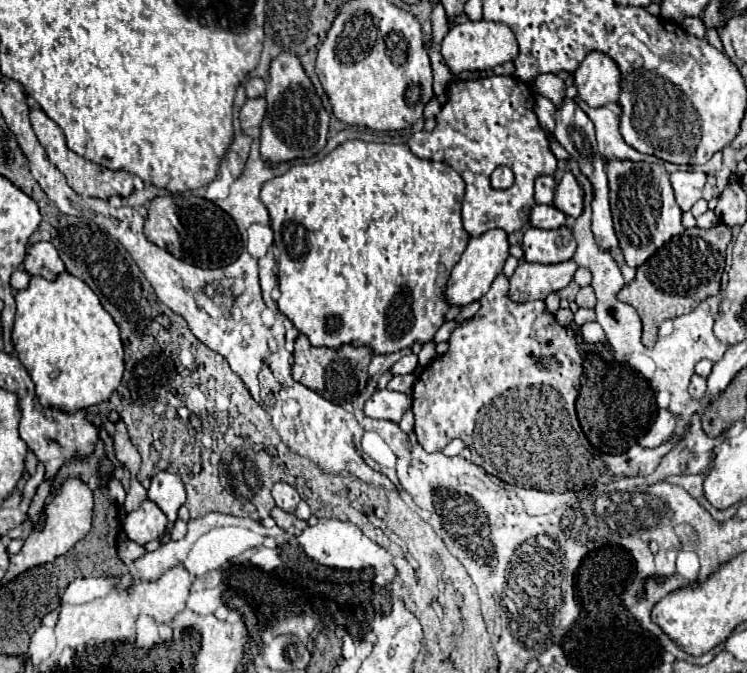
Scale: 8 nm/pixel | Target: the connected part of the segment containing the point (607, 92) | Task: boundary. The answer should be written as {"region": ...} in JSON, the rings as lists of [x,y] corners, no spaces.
{"region":[[[591,51],[573,73],[579,97],[589,107],[603,107],[619,99],[619,69],[611,57],[601,51]]]}

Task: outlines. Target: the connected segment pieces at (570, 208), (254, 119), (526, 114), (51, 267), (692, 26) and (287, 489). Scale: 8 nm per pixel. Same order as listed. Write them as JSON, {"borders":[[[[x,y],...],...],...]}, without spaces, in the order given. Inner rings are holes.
{"borders":[[[[567,171],[563,175],[561,183],[555,189],[555,201],[553,201],[553,205],[557,209],[561,209],[567,217],[577,219],[581,215],[581,211],[583,211],[583,193],[581,193],[581,187],[575,181],[573,173]]],[[[257,97],[257,99],[247,99],[245,105],[239,111],[239,119],[241,119],[241,129],[247,131],[249,127],[259,127],[261,119],[265,115],[265,99]]],[[[493,75],[493,77],[487,77],[487,79],[471,79],[471,81],[453,81],[449,87],[447,87],[447,103],[441,107],[439,115],[437,115],[437,125],[433,131],[429,133],[415,133],[411,139],[409,139],[409,147],[415,155],[423,157],[423,159],[431,159],[431,161],[443,161],[447,165],[451,165],[465,181],[465,197],[463,197],[463,229],[471,235],[471,237],[479,237],[481,233],[487,233],[489,229],[503,229],[505,233],[513,233],[513,231],[519,231],[523,225],[527,225],[529,221],[529,211],[531,207],[535,205],[535,197],[533,197],[533,183],[535,183],[535,177],[539,175],[553,175],[555,173],[555,167],[557,167],[557,159],[555,155],[551,153],[549,149],[549,141],[547,141],[547,135],[545,131],[541,129],[535,113],[533,113],[533,91],[523,83],[519,81],[517,77],[499,77],[499,75]],[[499,165],[507,165],[513,173],[515,173],[515,183],[509,187],[509,189],[493,189],[491,187],[491,173],[495,171],[495,167]]],[[[39,241],[39,243],[29,245],[23,267],[29,275],[39,275],[49,281],[55,279],[65,269],[63,261],[59,259],[57,249],[49,241]]],[[[687,17],[683,21],[683,29],[695,37],[705,37],[705,25],[699,17]]],[[[275,483],[273,489],[271,489],[271,495],[273,495],[277,507],[281,507],[287,513],[293,513],[295,507],[297,507],[297,503],[301,501],[297,489],[291,487],[291,485],[287,485],[287,483]]]]}

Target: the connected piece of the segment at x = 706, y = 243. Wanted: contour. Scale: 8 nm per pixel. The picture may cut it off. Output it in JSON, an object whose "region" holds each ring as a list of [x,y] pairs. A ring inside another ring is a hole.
{"region":[[[719,223],[711,229],[685,229],[685,233],[665,243],[653,257],[637,267],[637,275],[627,283],[617,299],[629,303],[643,321],[643,345],[653,347],[659,323],[693,311],[703,299],[719,293],[721,273],[725,269],[725,249],[731,241],[731,227]]]}

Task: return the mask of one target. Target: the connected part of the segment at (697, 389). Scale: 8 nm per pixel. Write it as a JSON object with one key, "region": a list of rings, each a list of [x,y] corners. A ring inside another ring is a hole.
{"region":[[[693,375],[691,385],[689,385],[689,393],[691,393],[691,397],[693,397],[693,399],[701,401],[701,397],[705,395],[705,379],[703,379],[703,377],[699,377],[699,375]]]}

